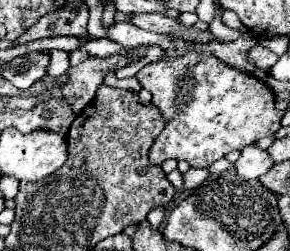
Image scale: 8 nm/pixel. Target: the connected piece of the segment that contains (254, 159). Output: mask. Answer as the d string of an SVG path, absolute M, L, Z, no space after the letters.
M250 144L250 146L242 148L242 154L240 154L238 162L236 162L236 170L238 170L238 174L242 178L254 180L254 178L266 174L272 168L272 164L274 162L270 160L270 154L266 150Z

